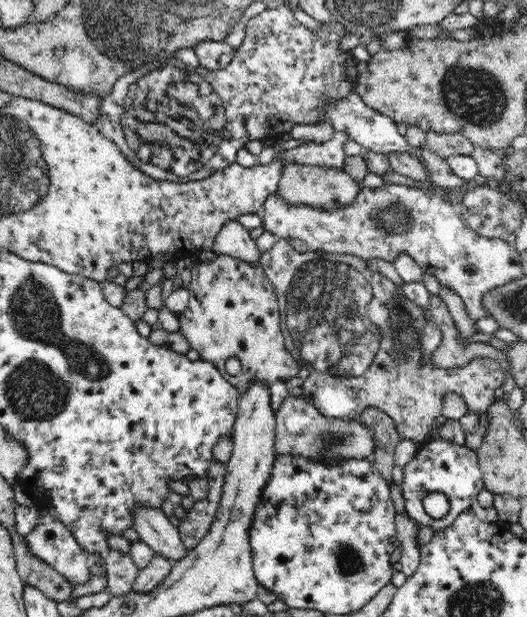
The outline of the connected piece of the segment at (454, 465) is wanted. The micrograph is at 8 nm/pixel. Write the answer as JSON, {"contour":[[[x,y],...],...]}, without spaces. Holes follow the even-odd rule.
{"contour":[[[439,438],[427,439],[421,443],[417,455],[404,465],[404,481],[401,485],[407,517],[413,519],[418,527],[431,527],[433,533],[451,526],[455,519],[476,504],[478,494],[485,488],[483,473],[477,461],[477,454],[463,444],[457,445]],[[437,491],[445,494],[451,504],[451,511],[445,519],[432,519],[425,513],[422,502],[427,493]]]}

